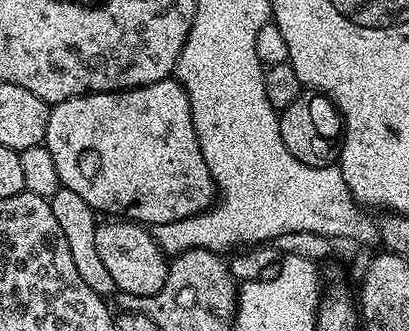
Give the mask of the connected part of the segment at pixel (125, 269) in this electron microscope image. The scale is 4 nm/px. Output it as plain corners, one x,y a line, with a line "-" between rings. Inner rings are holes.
108,219
97,224
94,244
102,264
114,277
117,290
132,297
153,297
166,283
169,258
154,243
151,232
145,226
127,219

